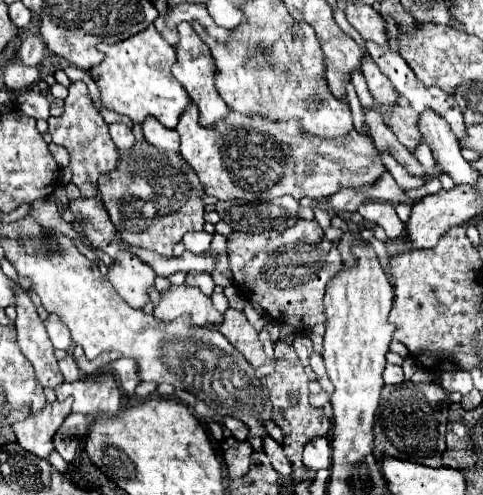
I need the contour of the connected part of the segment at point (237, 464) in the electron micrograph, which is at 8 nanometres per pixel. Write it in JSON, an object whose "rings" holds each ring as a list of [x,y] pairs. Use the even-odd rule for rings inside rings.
{"rings":[[[226,438],[222,442],[222,456],[228,468],[228,478],[242,478],[246,474],[246,468],[250,466],[250,454],[252,446],[250,442],[240,442],[236,438]]]}

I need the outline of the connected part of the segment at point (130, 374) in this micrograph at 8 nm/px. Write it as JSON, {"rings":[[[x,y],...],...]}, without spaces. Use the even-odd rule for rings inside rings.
{"rings":[[[120,358],[112,362],[112,370],[120,382],[120,386],[126,390],[126,394],[134,394],[134,388],[140,384],[138,380],[138,364],[134,358]]]}

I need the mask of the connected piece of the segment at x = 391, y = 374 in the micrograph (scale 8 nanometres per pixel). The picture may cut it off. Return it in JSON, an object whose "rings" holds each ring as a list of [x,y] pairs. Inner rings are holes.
{"rings":[[[386,364],[386,368],[384,368],[384,382],[386,382],[386,384],[402,384],[402,382],[404,382],[402,366]]]}

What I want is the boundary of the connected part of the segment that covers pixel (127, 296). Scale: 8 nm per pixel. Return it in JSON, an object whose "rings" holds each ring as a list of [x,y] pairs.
{"rings":[[[120,250],[110,264],[106,278],[126,304],[130,304],[132,308],[142,308],[150,300],[148,288],[154,284],[156,274],[136,254]]]}

